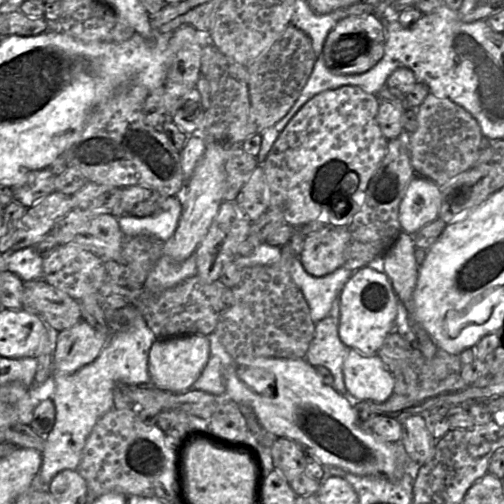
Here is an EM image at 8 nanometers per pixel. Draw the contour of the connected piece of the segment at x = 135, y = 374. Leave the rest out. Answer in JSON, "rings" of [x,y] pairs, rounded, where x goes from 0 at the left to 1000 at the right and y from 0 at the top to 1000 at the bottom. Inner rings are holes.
{"rings":[[[276,629],[268,647],[250,659],[224,661],[200,702],[185,718],[165,726],[157,734],[135,744],[111,744],[91,754],[77,766],[77,794],[101,790],[109,804],[109,839],[91,867],[89,885],[83,895],[83,925],[77,935],[81,954],[97,962],[103,950],[125,933],[153,933],[173,871],[196,831],[226,810],[226,766],[234,758],[252,764],[292,764],[300,760],[296,740],[296,704],[304,683],[317,673],[294,645],[284,629]]]}

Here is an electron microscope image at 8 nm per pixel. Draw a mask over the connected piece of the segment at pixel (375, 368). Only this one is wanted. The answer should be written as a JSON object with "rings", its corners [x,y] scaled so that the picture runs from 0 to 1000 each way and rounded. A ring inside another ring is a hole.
{"rings":[[[692,692],[681,744],[694,786],[710,794],[758,800],[782,782],[784,750],[750,702],[726,706]]]}

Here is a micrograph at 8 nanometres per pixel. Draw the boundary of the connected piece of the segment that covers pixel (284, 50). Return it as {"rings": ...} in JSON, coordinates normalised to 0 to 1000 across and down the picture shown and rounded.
{"rings":[[[571,48],[512,113],[488,129],[496,212],[506,236],[500,264],[518,268],[571,226],[605,171],[627,117],[613,71]]]}

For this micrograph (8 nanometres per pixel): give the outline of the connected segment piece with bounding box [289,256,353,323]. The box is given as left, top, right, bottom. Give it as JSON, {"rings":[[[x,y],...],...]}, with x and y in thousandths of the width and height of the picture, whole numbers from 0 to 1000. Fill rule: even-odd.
{"rings":[[[591,508],[579,514],[573,542],[601,581],[623,641],[653,623],[663,597],[700,544],[698,538],[677,530],[647,548],[623,550],[605,538]]]}

